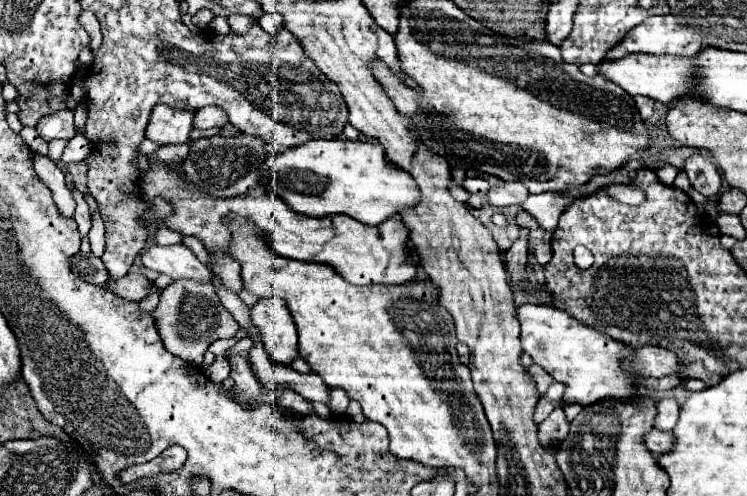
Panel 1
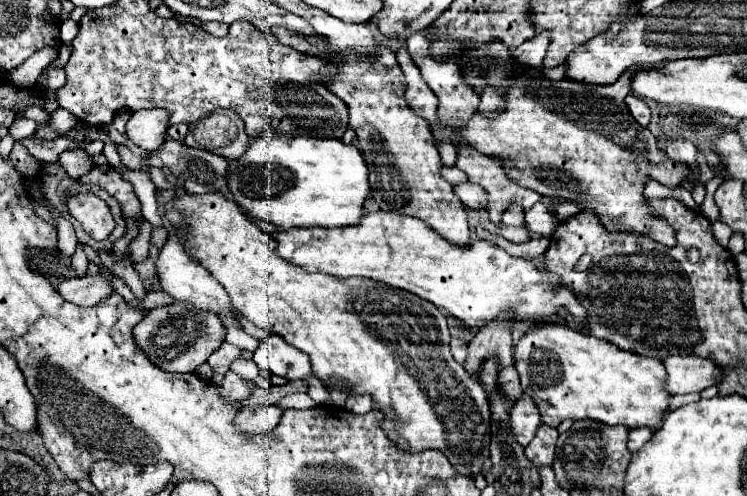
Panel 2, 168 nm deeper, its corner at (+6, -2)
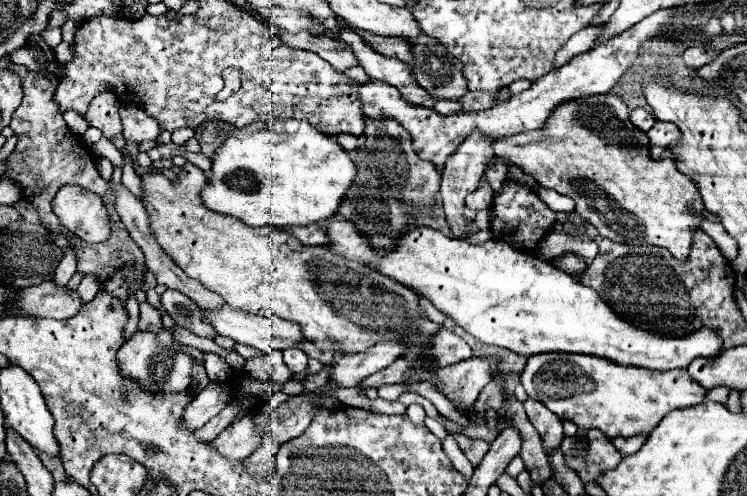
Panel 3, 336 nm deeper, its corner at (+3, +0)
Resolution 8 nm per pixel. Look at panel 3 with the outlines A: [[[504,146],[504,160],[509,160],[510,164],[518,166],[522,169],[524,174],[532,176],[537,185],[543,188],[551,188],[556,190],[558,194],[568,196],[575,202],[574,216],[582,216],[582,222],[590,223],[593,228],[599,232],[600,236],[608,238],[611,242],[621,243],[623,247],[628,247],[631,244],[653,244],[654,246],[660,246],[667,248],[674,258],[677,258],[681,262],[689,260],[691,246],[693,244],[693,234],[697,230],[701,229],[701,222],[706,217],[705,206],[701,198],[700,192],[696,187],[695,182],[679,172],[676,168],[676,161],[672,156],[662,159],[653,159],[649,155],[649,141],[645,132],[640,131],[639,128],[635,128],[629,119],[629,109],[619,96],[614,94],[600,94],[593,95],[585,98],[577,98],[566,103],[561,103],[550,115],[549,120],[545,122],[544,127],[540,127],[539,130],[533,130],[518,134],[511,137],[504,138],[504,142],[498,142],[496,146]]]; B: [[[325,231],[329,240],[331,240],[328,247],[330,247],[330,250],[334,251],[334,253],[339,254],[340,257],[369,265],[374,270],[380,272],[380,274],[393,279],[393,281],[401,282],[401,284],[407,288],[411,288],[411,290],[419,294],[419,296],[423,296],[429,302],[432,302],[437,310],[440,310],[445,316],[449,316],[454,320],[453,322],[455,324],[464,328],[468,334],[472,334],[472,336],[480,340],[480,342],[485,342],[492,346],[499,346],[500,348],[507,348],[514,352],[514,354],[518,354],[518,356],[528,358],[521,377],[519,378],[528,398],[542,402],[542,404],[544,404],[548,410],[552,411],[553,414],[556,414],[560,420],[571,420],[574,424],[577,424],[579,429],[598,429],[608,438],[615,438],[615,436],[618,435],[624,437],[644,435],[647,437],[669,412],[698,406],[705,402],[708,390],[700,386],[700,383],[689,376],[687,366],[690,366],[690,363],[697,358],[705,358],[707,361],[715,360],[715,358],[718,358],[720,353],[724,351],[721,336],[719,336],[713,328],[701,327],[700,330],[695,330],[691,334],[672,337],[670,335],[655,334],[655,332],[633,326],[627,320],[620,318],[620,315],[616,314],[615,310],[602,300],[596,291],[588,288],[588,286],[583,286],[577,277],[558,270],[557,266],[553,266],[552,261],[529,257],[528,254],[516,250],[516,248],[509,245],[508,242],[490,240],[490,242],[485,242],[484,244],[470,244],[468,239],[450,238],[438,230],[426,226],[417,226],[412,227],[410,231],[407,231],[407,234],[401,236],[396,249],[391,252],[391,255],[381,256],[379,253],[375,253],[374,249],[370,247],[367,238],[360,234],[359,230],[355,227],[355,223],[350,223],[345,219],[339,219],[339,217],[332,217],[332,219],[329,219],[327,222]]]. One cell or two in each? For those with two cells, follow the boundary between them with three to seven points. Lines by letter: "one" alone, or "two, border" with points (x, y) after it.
A: one
B: two, border (528, 358), (545, 352), (583, 353), (626, 366), (660, 371), (686, 369)

